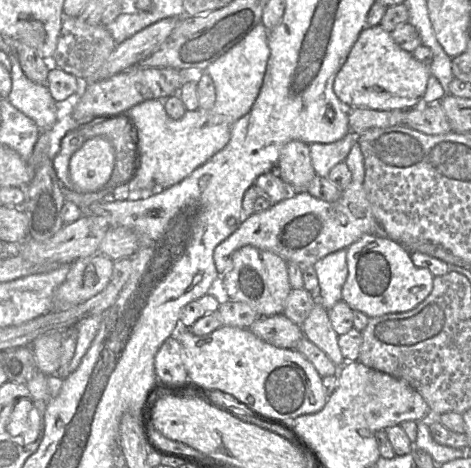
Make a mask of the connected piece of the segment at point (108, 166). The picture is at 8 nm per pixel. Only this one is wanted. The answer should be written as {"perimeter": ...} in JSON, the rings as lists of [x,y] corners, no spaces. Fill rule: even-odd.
{"perimeter":[[[102,137],[87,140],[70,159],[72,191],[94,192],[109,181],[115,166],[112,145]]]}

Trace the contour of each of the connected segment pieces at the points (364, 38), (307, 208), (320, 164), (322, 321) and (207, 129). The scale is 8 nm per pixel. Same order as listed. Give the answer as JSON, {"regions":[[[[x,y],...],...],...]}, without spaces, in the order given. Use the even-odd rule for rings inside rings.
{"regions":[[[[376,25],[366,27],[360,33],[334,79],[333,90],[349,108],[380,111],[410,109],[423,103],[430,76],[429,66],[415,59],[412,53],[401,49],[389,32]]],[[[352,181],[342,190],[341,197],[327,202],[308,192],[291,193],[268,210],[251,214],[238,229],[216,246],[213,252],[215,267],[220,276],[233,265],[233,255],[241,247],[251,245],[273,252],[286,262],[299,266],[314,265],[323,257],[349,248],[365,234],[382,233],[382,227],[373,215],[363,183]]],[[[349,131],[342,139],[333,143],[310,144],[312,166],[317,175],[327,177],[330,170],[345,161],[352,146],[358,141],[359,135]]],[[[316,301],[301,328],[308,340],[325,352],[336,366],[341,367],[346,360],[338,343],[339,336],[332,327],[327,311],[319,301]]],[[[259,23],[226,54],[210,64],[206,73],[214,82],[216,101],[212,109],[186,110],[181,119],[170,118],[164,102],[150,99],[133,106],[128,120],[137,134],[138,164],[130,174],[130,187],[160,193],[188,177],[229,142],[233,124],[252,108],[262,86],[270,56],[268,31]]]]}

